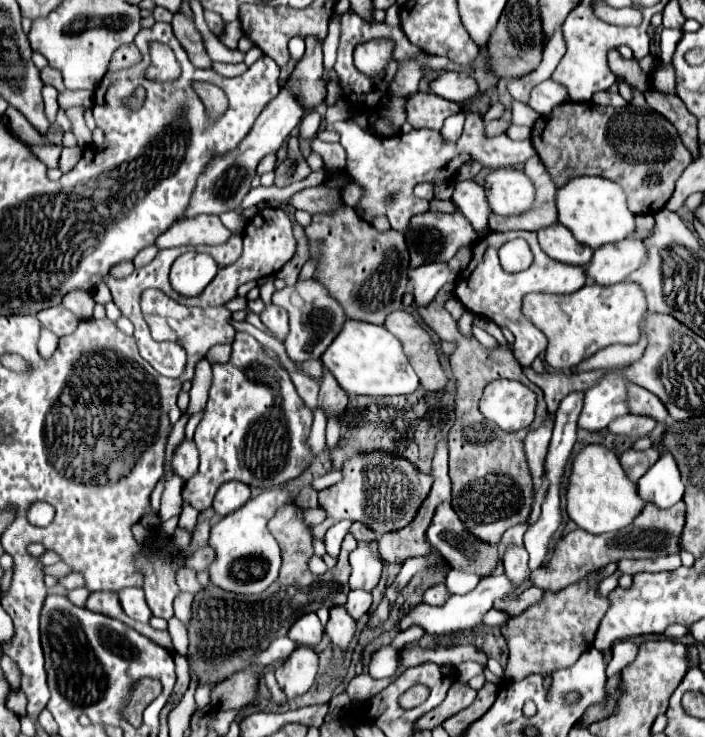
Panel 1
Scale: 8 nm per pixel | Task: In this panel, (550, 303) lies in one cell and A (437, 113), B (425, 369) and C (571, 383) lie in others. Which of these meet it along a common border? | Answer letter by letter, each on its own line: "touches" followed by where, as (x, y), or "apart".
A: apart
B: apart
C: touches (560, 370)

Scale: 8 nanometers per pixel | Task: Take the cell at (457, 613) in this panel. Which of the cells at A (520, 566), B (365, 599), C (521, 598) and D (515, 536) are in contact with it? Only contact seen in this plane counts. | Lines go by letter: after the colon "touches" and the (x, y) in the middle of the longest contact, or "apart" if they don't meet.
A: touches (510, 580)
B: apart
C: touches (502, 598)
D: touches (494, 575)

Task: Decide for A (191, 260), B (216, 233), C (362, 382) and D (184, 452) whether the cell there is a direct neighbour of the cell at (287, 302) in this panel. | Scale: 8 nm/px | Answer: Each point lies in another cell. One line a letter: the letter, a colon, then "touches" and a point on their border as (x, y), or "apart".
A: apart
B: apart
C: touches (333, 339)
D: apart

